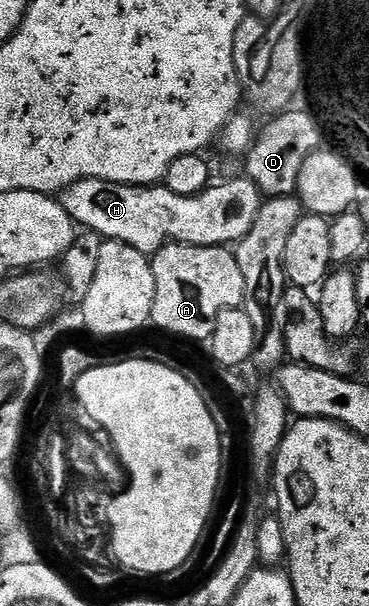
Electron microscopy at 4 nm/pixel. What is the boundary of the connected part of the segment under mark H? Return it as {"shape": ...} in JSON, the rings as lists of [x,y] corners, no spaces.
{"shape":[[[238,174],[234,180],[229,180],[226,184],[216,184],[206,188],[199,196],[184,196],[171,194],[171,190],[164,186],[80,180],[70,188],[64,188],[59,194],[59,199],[63,210],[67,210],[67,214],[73,219],[74,225],[95,232],[105,240],[118,240],[127,246],[135,246],[135,250],[139,250],[144,256],[152,257],[160,248],[166,248],[168,244],[219,248],[236,245],[237,241],[248,234],[263,203],[258,187],[244,174]]]}

